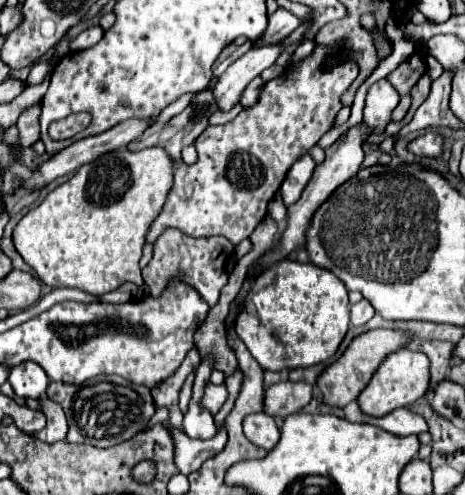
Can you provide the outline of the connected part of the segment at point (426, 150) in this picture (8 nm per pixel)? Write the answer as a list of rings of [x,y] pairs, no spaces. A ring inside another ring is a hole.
[[[426,132],[412,142],[408,142],[408,152],[416,156],[428,156],[428,158],[438,158],[442,154],[444,138],[438,132]]]

